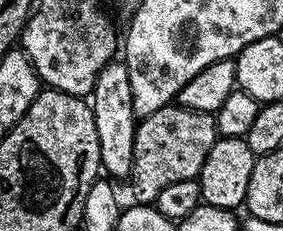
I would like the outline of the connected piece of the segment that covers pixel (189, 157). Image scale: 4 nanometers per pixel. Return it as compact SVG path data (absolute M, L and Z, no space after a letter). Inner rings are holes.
M179 103L162 107L143 118L136 127L130 178L132 189L136 192L135 200L140 203L155 202L162 187L170 187L170 183L182 183L182 179L199 178L202 163L206 163L206 155L210 155L210 147L214 147L217 139L213 114L187 109Z

